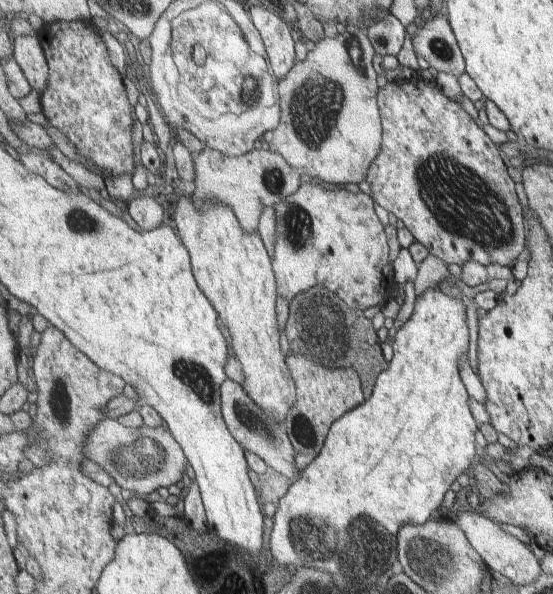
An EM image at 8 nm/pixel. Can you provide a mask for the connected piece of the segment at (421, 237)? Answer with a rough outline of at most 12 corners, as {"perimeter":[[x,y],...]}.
{"perimeter":[[379,87],[375,201],[431,254],[513,268],[523,203],[476,115]]}

